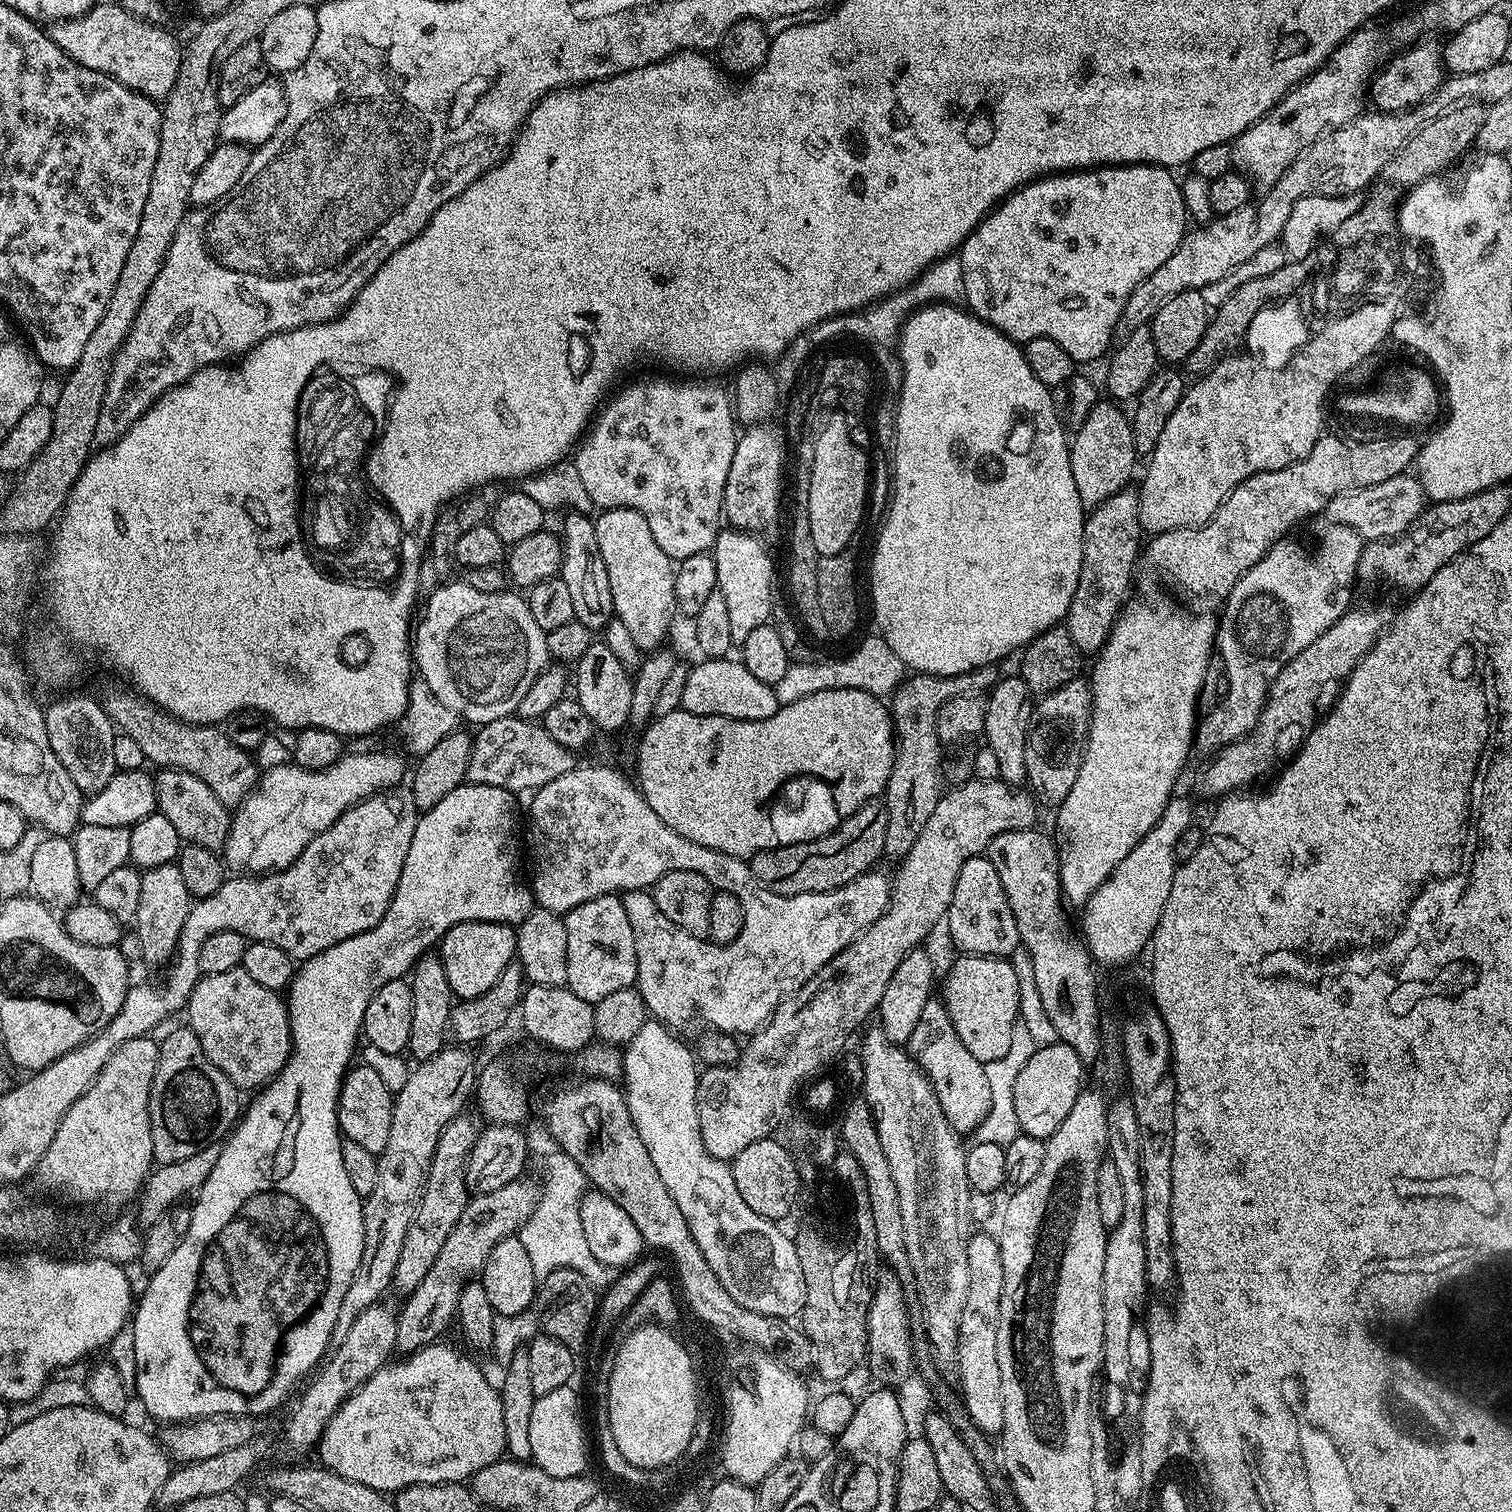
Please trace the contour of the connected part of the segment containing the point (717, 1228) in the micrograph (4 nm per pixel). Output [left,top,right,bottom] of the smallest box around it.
[622,1018,809,1320]

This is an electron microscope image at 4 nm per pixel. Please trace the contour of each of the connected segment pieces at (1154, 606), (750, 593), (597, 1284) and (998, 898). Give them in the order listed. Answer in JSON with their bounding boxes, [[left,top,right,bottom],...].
[[1055,599,1218,906],[714,530,772,646],[518,1150,610,1290],[946,854,1021,958]]

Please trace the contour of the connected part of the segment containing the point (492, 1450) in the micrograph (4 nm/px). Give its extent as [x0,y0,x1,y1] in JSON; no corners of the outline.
[319,1343,506,1494]

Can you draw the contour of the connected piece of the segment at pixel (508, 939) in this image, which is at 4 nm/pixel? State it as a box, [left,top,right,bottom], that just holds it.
[438,920,516,1000]

